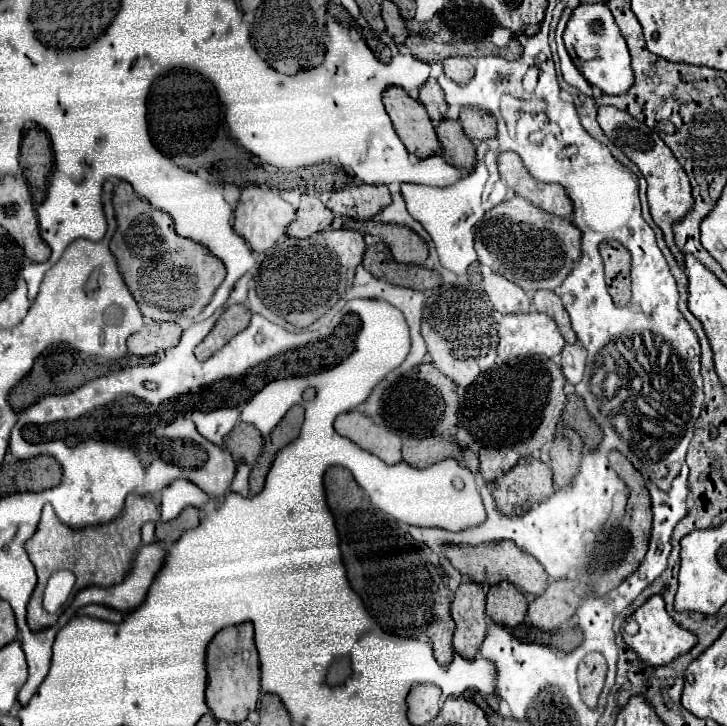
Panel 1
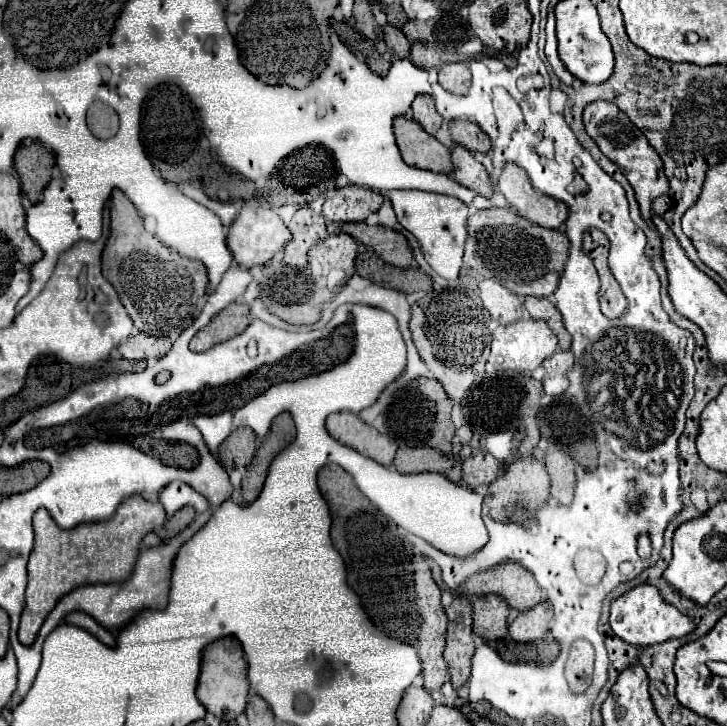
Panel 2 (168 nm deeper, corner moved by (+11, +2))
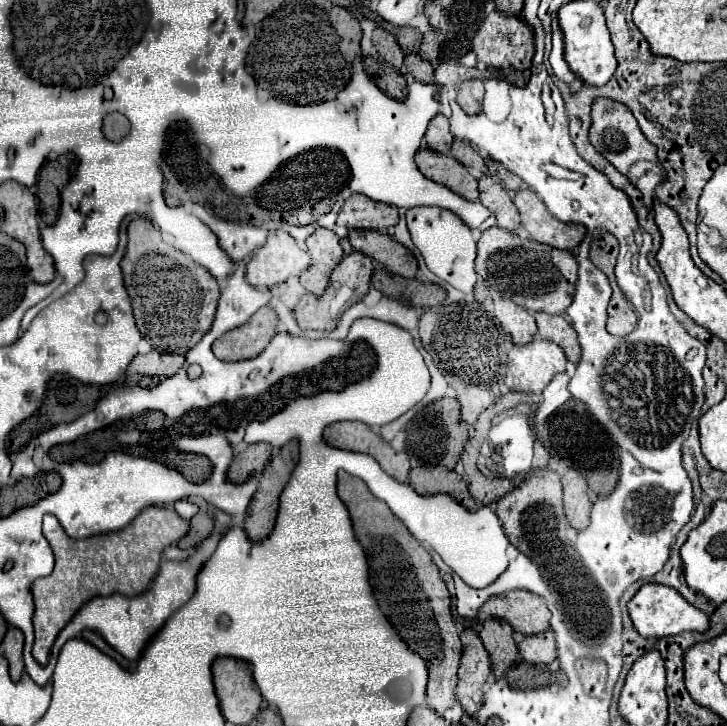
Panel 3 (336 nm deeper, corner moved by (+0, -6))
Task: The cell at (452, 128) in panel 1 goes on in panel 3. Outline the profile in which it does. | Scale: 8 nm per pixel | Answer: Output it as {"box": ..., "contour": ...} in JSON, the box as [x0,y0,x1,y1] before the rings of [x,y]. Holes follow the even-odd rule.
{"box":[478,175,520,231],"contour":[[[484,175],[478,179],[478,193],[480,193],[480,203],[496,215],[500,227],[518,231],[518,225],[520,225],[518,209],[514,207],[512,199],[502,183],[498,183],[490,175]]]}

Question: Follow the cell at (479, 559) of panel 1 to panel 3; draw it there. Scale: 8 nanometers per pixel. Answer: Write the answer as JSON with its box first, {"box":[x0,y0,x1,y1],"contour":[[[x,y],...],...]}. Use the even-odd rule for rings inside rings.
{"box":[478,589,552,635],"contour":[[[514,589],[504,595],[490,597],[480,609],[478,619],[484,621],[488,617],[500,617],[506,619],[514,631],[534,635],[550,627],[550,615],[552,613],[544,597],[526,589]]]}

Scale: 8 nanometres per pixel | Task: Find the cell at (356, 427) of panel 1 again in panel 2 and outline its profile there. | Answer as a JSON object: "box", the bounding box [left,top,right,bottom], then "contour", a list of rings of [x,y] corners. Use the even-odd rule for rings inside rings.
{"box":[325,413,397,467],"contour":[[[331,413],[325,421],[325,427],[333,439],[377,461],[379,465],[389,467],[393,463],[393,457],[397,451],[397,445],[393,443],[393,439],[365,425],[357,415]]]}

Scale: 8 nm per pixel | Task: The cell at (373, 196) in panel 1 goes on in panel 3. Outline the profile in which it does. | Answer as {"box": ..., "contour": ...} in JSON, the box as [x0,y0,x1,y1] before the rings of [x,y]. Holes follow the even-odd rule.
{"box":[338,195,398,229],"contour":[[[352,195],[346,199],[338,213],[338,225],[348,229],[388,229],[396,225],[398,209],[392,205],[380,205],[364,195]]]}

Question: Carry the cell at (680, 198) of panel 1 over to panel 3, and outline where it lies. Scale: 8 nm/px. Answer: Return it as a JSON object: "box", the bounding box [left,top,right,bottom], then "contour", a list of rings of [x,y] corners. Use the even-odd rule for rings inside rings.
{"box":[590,99,666,209],"contour":[[[598,99],[594,105],[592,105],[592,127],[590,127],[590,143],[594,145],[594,149],[604,155],[622,175],[630,177],[630,181],[640,189],[642,193],[642,199],[644,199],[644,205],[648,209],[652,209],[652,203],[654,203],[654,195],[656,195],[656,187],[660,183],[664,183],[666,179],[666,171],[664,167],[660,165],[658,157],[656,157],[656,147],[644,137],[644,133],[640,131],[638,127],[638,121],[634,119],[634,115],[630,113],[630,109],[618,101],[612,101],[612,99]],[[638,163],[646,163],[648,169],[640,175],[640,177],[634,177],[630,175],[632,167],[638,165]]]}

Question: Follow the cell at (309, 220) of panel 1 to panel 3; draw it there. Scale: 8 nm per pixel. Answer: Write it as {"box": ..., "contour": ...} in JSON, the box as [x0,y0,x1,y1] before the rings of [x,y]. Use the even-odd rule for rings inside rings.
{"box":[300,227,344,295],"contour":[[[318,227],[306,239],[306,247],[312,257],[312,265],[300,275],[300,283],[306,287],[306,291],[320,295],[326,289],[328,277],[332,269],[340,263],[344,251],[338,243],[338,235],[324,227]]]}

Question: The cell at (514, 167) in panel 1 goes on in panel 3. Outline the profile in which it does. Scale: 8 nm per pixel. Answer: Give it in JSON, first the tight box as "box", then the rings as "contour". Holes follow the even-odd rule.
{"box":[514,189,586,251],"contour":[[[518,189],[514,193],[514,205],[518,207],[522,225],[530,237],[540,243],[572,251],[586,233],[584,225],[580,223],[560,223],[556,217],[552,217],[546,205],[530,189]]]}

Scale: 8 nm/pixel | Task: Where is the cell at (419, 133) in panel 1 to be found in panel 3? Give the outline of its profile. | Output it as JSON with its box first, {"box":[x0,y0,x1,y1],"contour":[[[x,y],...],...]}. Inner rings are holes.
{"box":[414,149,478,201],"contour":[[[420,149],[414,157],[420,173],[436,183],[446,185],[454,193],[476,201],[478,199],[478,183],[476,177],[468,173],[468,169],[450,155],[436,153],[432,149]]]}

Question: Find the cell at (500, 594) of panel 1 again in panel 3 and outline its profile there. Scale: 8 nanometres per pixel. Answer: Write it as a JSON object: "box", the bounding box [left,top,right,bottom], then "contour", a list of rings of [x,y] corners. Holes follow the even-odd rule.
{"box":[480,617,518,677],"contour":[[[492,617],[482,623],[480,639],[486,651],[490,653],[492,673],[496,673],[496,677],[502,677],[506,669],[518,659],[518,647],[516,647],[516,641],[512,639],[512,633],[514,631],[504,619]]]}

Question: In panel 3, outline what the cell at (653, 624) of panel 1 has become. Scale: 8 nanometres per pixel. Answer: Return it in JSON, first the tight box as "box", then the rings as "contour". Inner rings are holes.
{"box":[628,583,708,639],"contour":[[[658,583],[642,585],[640,591],[628,601],[628,613],[634,623],[634,629],[646,639],[674,637],[684,631],[698,631],[698,633],[708,631],[708,617],[702,611],[692,607],[688,601],[684,601],[684,597],[680,597],[680,593],[676,589],[666,587],[666,585],[658,585]]]}

